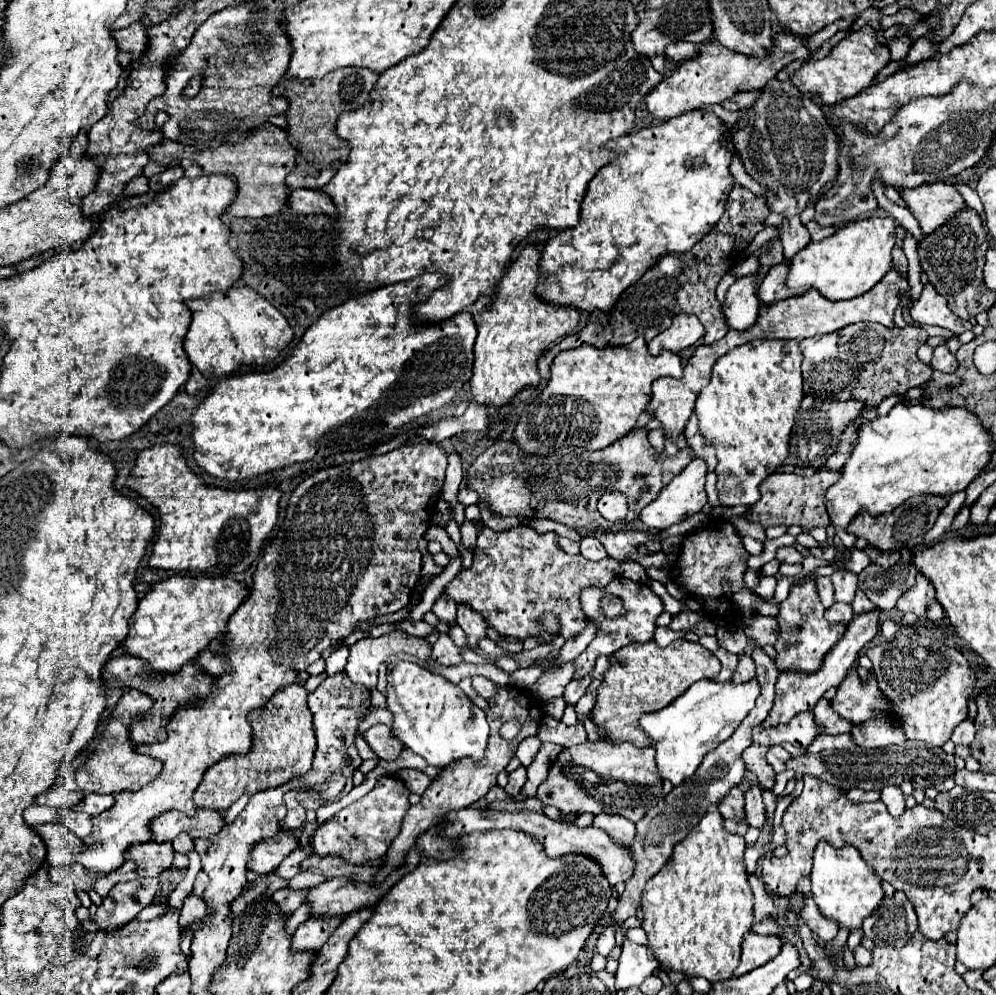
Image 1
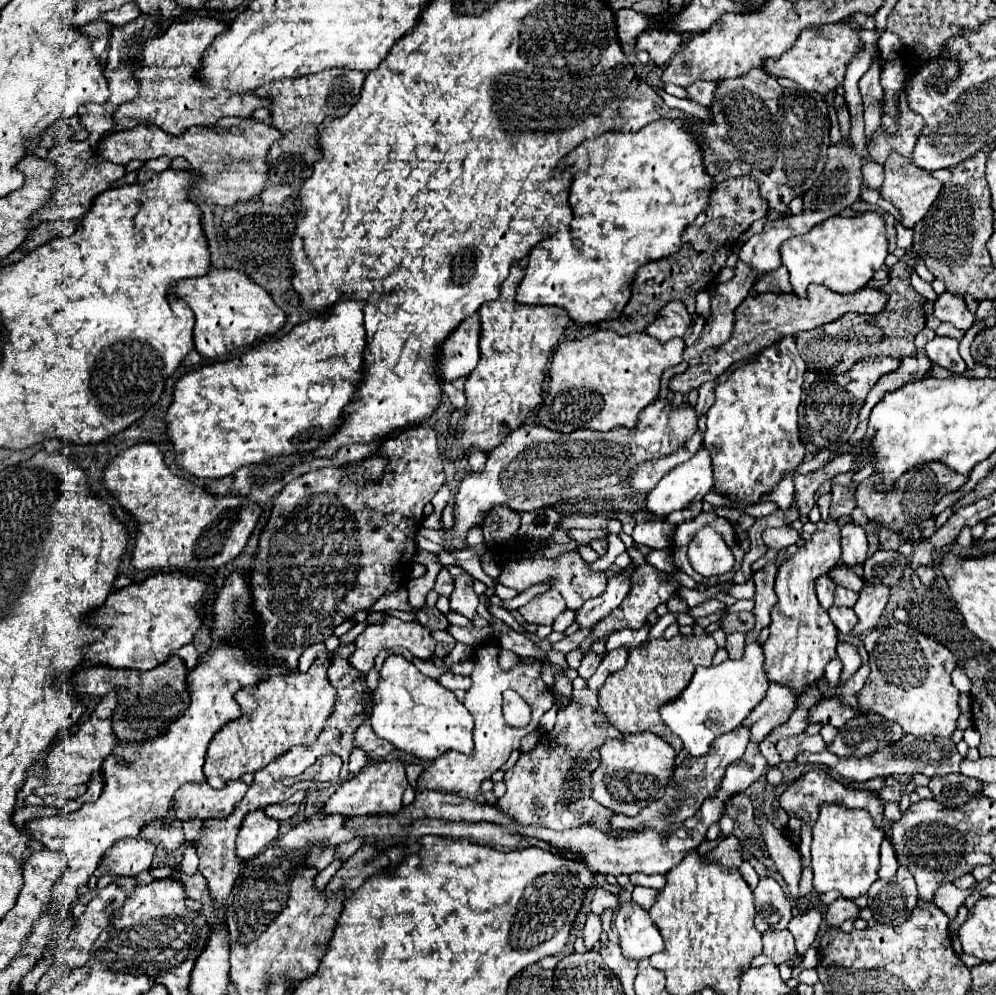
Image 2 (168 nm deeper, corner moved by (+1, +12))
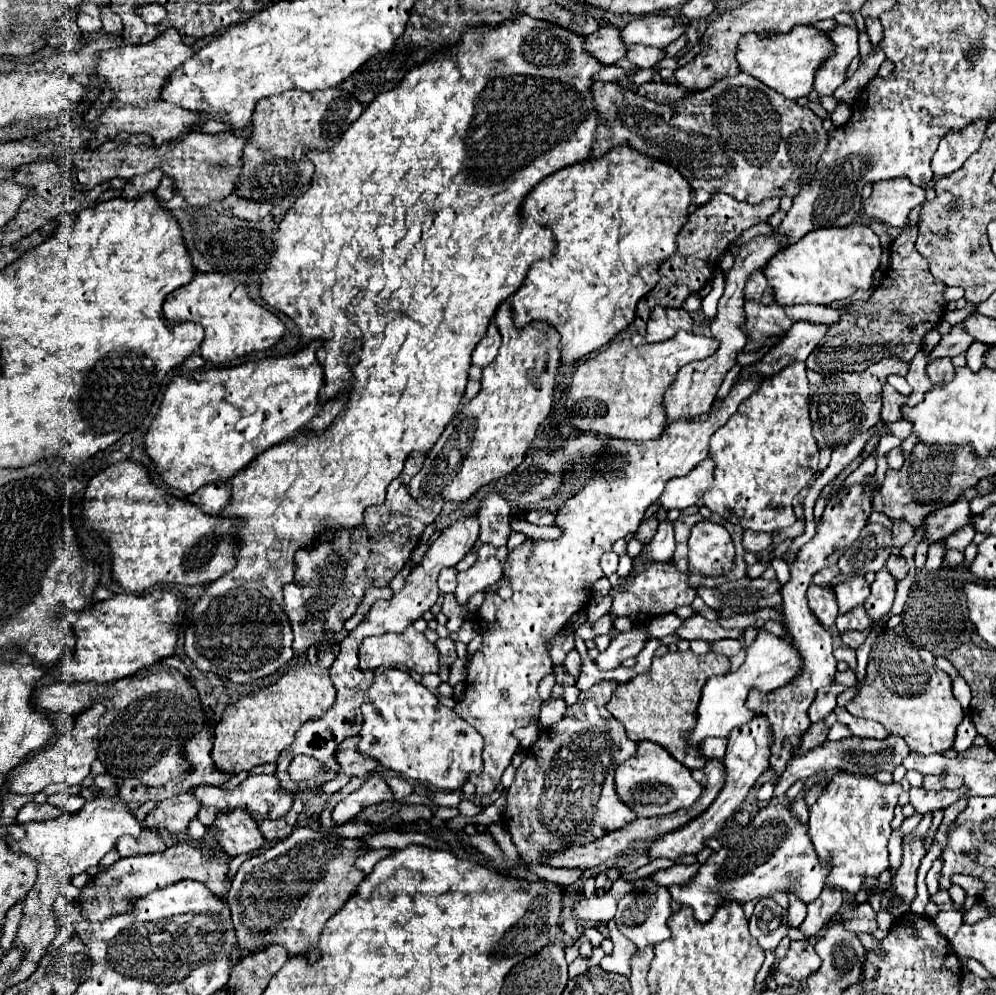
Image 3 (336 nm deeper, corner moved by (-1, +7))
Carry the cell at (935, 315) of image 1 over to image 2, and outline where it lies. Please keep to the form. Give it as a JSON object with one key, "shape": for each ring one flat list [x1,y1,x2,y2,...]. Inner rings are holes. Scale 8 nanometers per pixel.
{"shape":[[950,292,938,296,938,300,934,302,934,316,942,322,950,322,954,324,958,330,966,332,974,326,974,314,968,310,966,302,962,296,954,296]]}

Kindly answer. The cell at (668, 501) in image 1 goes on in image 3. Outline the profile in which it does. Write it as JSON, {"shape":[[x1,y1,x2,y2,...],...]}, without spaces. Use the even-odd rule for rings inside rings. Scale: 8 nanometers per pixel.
{"shape":[[704,459,698,463,684,479,672,479,666,483,664,493,660,495,660,503,666,511,670,509,686,509,690,505,700,503,706,489,714,483,714,463,712,459]]}

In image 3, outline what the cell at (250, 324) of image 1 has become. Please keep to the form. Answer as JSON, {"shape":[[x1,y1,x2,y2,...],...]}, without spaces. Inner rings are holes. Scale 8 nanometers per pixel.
{"shape":[[196,273,188,285,168,295,164,309,164,315,170,321,194,321,204,327,200,355,214,365,234,361,252,351,266,351,284,335,284,323,266,307,258,305,248,295,246,285,230,275]]}

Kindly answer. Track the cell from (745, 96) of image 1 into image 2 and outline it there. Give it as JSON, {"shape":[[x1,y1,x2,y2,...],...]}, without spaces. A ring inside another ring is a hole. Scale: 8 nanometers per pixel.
{"shape":[[694,82,694,84,686,86,684,90,686,90,686,98,688,98,690,102,696,102,696,104,706,106,708,102,712,102,714,88,716,88,714,82]]}

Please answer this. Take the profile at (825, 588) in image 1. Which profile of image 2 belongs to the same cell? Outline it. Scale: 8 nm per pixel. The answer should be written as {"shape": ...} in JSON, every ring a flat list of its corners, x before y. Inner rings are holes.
{"shape":[[822,574,818,580,816,580,816,596,822,604,824,610,828,610,832,606,832,598,834,598,834,588,836,584,830,582,830,578,826,578,826,574]]}

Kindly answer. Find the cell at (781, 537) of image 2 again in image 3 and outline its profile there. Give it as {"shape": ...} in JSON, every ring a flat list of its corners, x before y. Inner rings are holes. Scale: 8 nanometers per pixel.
{"shape":[[744,531,744,549,747,552,762,553,772,547,772,533,758,533,758,531]]}

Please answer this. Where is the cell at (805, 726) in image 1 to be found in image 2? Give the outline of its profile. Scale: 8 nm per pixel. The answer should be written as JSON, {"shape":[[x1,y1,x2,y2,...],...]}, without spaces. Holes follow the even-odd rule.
{"shape":[[838,698,824,700,824,702,816,704,810,710,810,720,812,722,820,722,820,724,826,724,828,722,828,724,832,724,836,728,842,728,852,718,858,718,858,712,850,704,840,702]]}

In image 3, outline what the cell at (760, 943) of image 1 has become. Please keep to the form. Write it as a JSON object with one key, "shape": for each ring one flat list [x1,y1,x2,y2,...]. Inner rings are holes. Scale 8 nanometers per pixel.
{"shape":[[792,941,784,959,780,959,772,971,784,973,792,979,806,979,812,971,818,971,822,959,814,951,810,941]]}

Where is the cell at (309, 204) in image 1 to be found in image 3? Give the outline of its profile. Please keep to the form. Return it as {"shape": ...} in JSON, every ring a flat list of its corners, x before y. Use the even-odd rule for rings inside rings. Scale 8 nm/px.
{"shape":[[232,197,232,213,240,219,248,219,248,221,256,221,256,219,262,219,266,217,270,211,272,211,272,203,260,203,260,201,254,201,254,199,240,199,240,197]]}

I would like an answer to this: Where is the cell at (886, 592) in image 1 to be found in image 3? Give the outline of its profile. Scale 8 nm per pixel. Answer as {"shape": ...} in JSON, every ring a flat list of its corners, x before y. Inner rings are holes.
{"shape":[[890,555,888,557,888,563,886,563,886,569,888,569,888,573,894,579,902,579,908,573,908,565,906,565,906,561,900,555]]}

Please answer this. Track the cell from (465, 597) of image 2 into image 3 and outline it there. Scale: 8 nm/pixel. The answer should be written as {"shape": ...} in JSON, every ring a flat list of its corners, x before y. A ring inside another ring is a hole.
{"shape":[[482,545,478,551,478,561,468,571,458,573,458,587,454,591,458,603,466,605,474,593,484,591,498,583,502,579,506,557,508,557,506,547]]}

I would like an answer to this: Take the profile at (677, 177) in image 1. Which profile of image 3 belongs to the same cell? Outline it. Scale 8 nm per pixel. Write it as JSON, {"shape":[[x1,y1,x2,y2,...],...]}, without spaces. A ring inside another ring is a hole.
{"shape":[[624,145,624,147,612,147,602,157,590,157,584,163,576,163,572,167,564,167,564,169,548,175,548,179,544,179,544,183,538,183,528,193,528,199,524,199,524,217,526,219,532,219,532,221,536,221,536,223,540,223,544,227,548,227,550,231,554,231,554,237,558,241,558,251,556,251,556,255,552,255,548,259,536,261,530,267,530,271,528,271,522,287,514,293,514,297,512,297,512,313,514,313,516,327,524,327,524,325,528,325,532,321,548,321,550,325,554,325,558,329,558,333,562,335,562,357,560,357,560,361,566,363,566,365,582,359,584,355,600,349,602,345,606,345,610,339,614,339,620,331,624,331,632,323,634,309,636,309,638,299,642,295,646,295,658,283,658,267,672,253,676,253,676,235,686,225,692,209,694,209,694,191,692,191,690,183,680,175,680,171,676,167,660,161,660,159,642,155,640,151,636,151,636,149,628,147,628,145]]}

